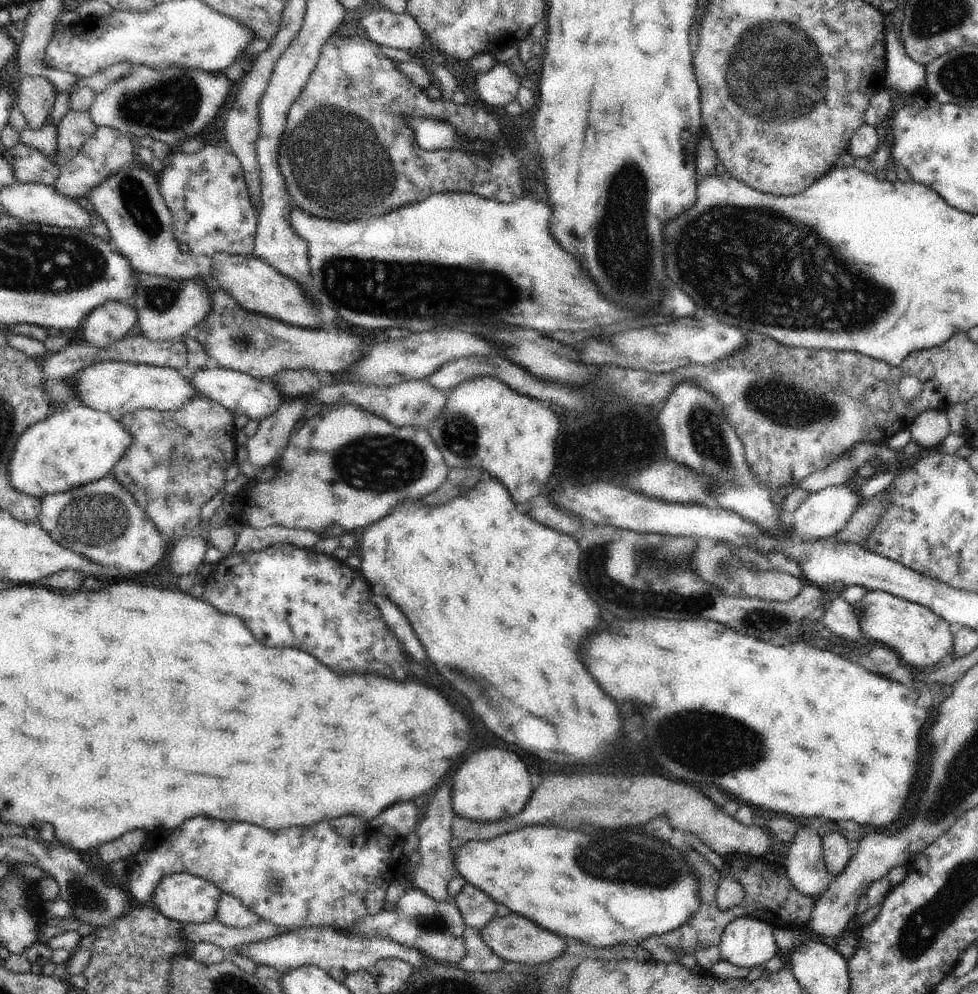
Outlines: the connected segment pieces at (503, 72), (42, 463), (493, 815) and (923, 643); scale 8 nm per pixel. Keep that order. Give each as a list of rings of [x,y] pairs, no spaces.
[[[497,63],[488,72],[478,72],[476,88],[486,104],[506,106],[516,98],[520,88],[520,78],[508,66],[508,63]]]
[[[78,399],[69,401],[66,410],[62,412],[49,413],[44,421],[29,427],[15,445],[14,455],[9,465],[11,487],[24,495],[42,498],[51,493],[64,493],[91,484],[110,475],[133,442],[133,435],[119,420],[114,419],[110,412],[82,405]]]
[[[486,748],[474,752],[454,774],[451,806],[464,819],[479,822],[497,822],[516,817],[532,797],[533,788],[526,764],[508,750]]]
[[[880,590],[867,593],[855,608],[856,611],[863,612],[863,620],[858,621],[861,632],[873,644],[883,644],[896,651],[901,661],[910,664],[914,669],[933,667],[942,659],[952,659],[955,636],[950,631],[950,623],[937,616],[930,608]]]

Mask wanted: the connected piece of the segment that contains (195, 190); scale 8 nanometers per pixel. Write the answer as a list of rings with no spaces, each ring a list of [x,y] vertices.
[[[204,146],[196,154],[172,152],[157,186],[171,215],[175,241],[186,244],[194,257],[253,252],[257,212],[248,194],[240,160],[228,148]]]

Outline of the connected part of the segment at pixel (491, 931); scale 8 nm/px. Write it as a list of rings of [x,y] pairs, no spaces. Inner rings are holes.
[[[511,913],[503,918],[495,918],[481,930],[482,939],[488,944],[488,947],[497,953],[503,960],[524,962],[527,964],[546,964],[554,958],[558,958],[566,950],[566,942],[562,936],[544,930],[542,926],[534,924],[532,920],[520,916],[520,914]]]

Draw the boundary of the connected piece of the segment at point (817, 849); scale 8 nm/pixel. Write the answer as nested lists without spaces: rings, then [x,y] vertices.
[[[806,826],[796,834],[784,859],[784,868],[793,886],[816,900],[827,892],[832,882],[823,860],[822,839],[814,829]]]

